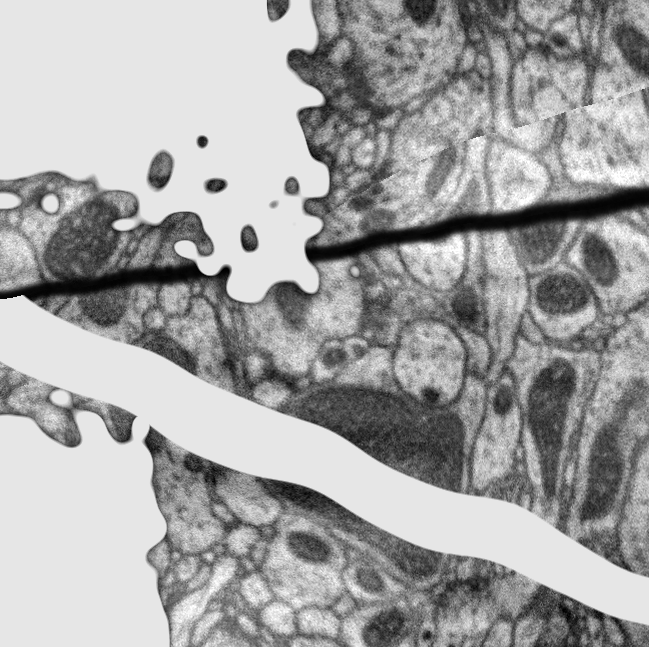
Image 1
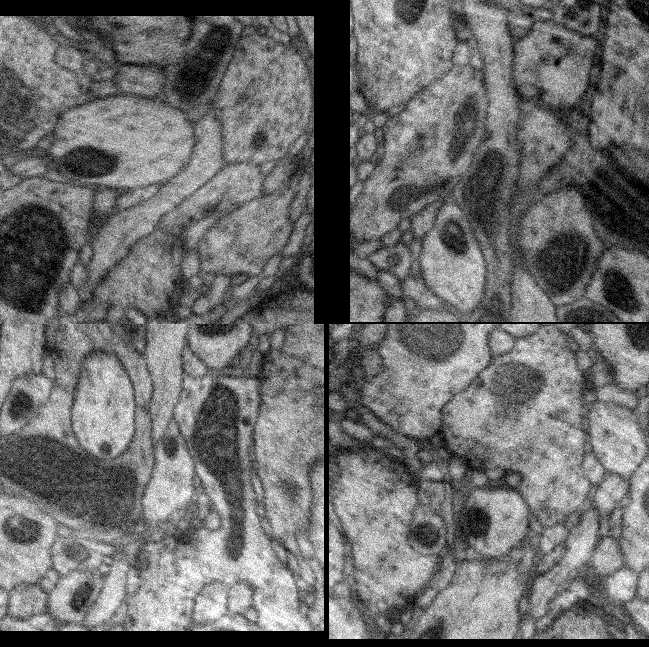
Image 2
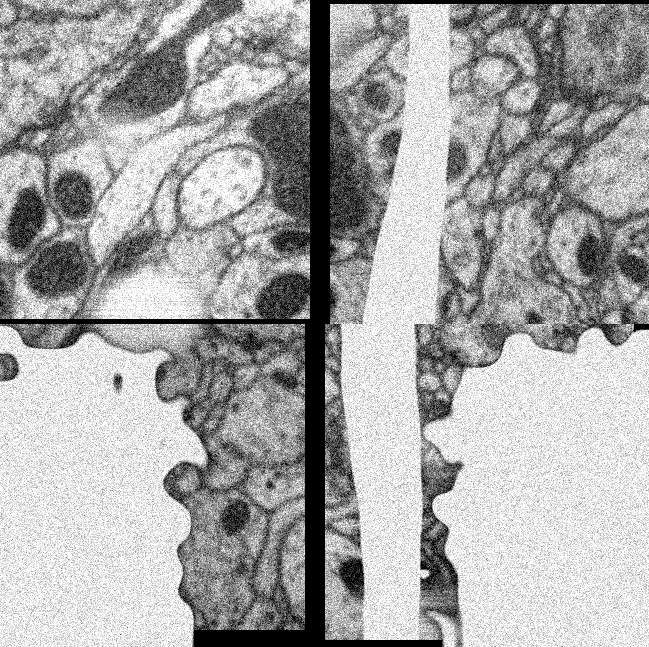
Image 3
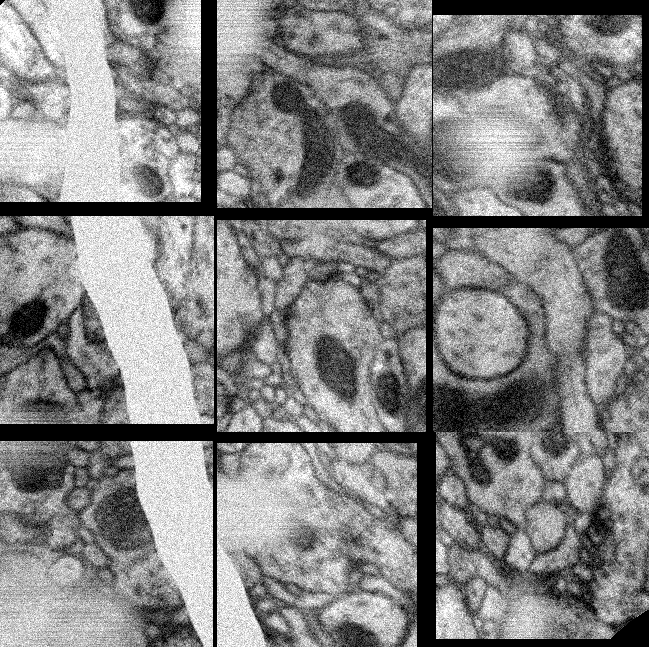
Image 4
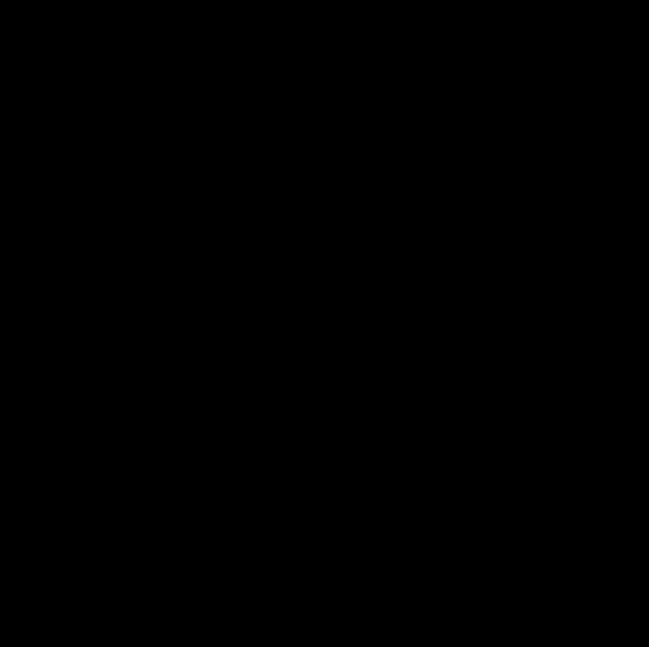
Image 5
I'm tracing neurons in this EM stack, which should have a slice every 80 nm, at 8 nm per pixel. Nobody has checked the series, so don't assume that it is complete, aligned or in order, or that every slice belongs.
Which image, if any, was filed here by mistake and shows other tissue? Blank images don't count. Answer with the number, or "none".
none

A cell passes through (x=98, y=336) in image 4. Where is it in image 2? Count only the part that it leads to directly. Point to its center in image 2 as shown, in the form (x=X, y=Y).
(x=233, y=184)

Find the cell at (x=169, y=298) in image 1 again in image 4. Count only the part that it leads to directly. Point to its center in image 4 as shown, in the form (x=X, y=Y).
(x=246, y=426)

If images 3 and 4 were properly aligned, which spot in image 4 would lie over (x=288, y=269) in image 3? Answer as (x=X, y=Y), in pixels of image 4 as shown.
(x=357, y=377)

